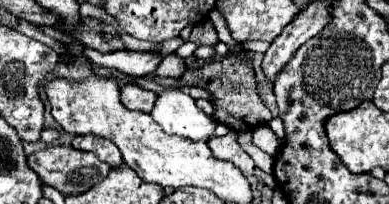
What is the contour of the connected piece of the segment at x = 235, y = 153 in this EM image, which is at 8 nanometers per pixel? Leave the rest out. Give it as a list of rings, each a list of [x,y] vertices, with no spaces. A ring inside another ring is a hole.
[[[228,132],[226,136],[220,136],[220,138],[212,138],[210,140],[210,148],[214,150],[214,156],[216,158],[222,158],[222,160],[232,162],[236,167],[242,168],[246,174],[250,176],[256,176],[258,180],[262,180],[264,184],[268,184],[270,188],[275,188],[278,186],[276,184],[276,178],[272,172],[264,172],[260,170],[252,158],[240,148],[238,142],[236,142],[236,132]]]

